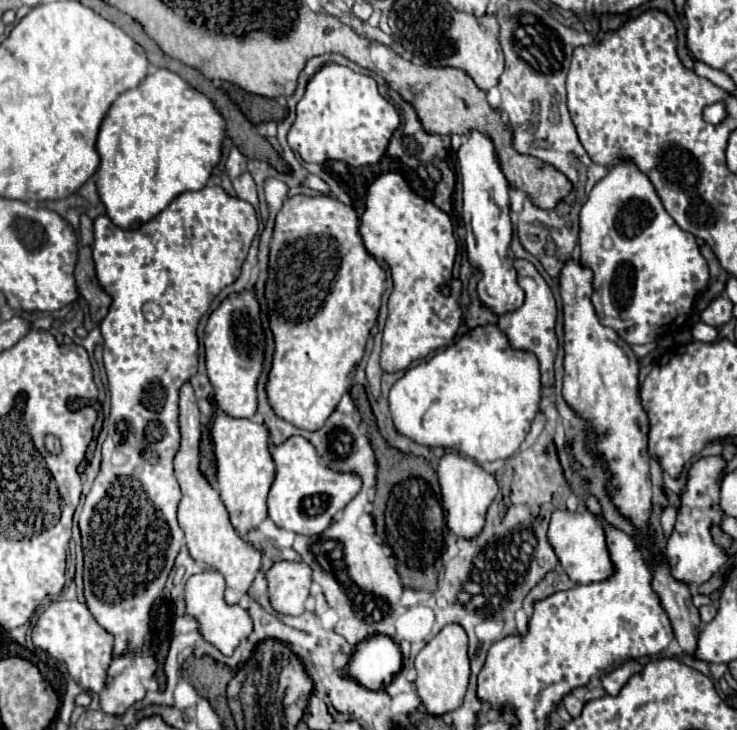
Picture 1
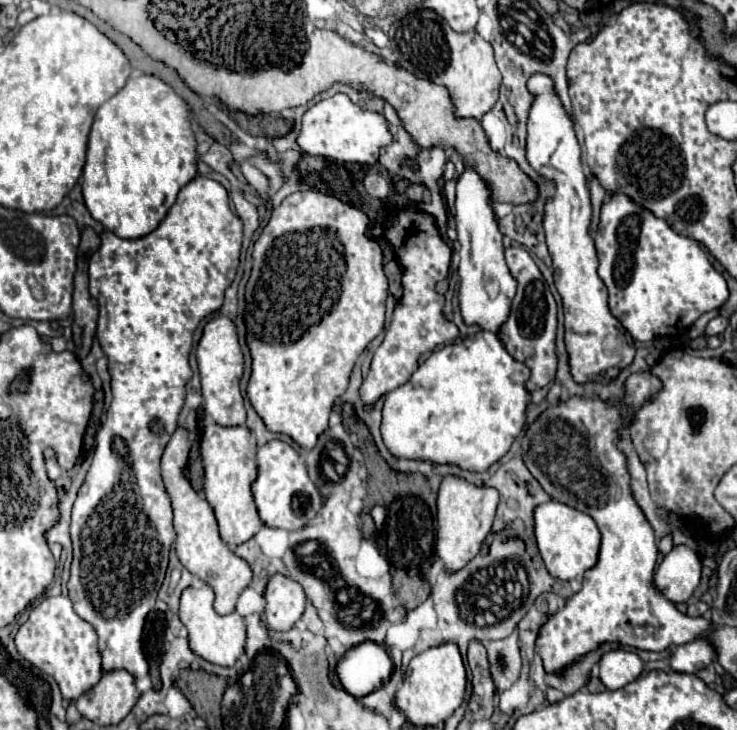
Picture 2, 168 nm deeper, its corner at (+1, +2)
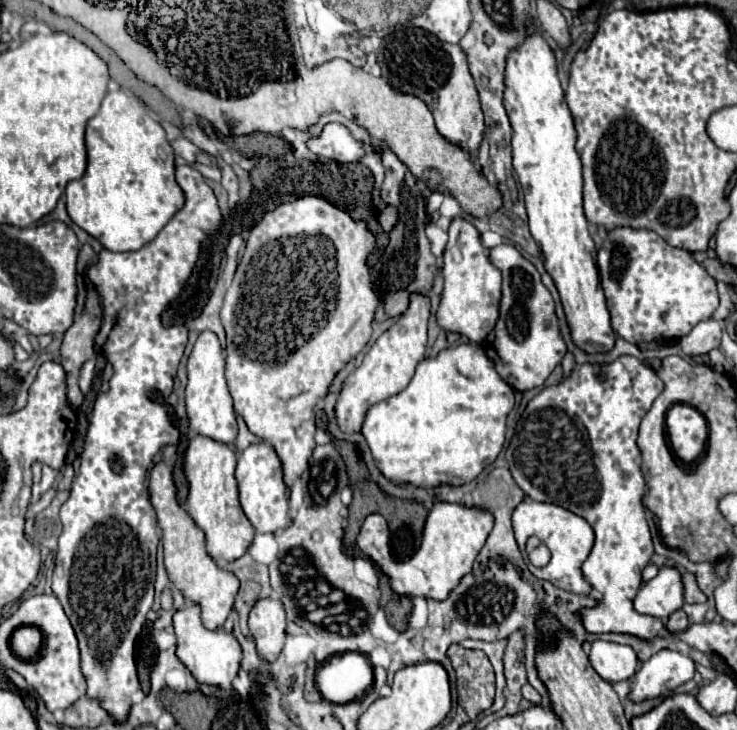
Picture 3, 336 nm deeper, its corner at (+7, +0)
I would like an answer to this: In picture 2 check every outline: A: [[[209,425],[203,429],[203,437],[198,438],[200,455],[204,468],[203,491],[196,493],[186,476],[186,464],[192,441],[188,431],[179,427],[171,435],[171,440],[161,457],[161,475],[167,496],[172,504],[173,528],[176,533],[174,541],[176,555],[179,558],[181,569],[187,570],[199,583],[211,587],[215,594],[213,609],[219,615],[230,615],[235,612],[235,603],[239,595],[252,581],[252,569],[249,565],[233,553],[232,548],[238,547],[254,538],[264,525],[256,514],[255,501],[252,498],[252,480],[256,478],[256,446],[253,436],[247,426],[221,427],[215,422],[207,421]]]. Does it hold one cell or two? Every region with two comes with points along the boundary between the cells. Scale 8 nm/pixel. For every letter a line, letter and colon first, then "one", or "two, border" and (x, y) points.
A: two, border (202, 494), (214, 515), (218, 535), (231, 548)

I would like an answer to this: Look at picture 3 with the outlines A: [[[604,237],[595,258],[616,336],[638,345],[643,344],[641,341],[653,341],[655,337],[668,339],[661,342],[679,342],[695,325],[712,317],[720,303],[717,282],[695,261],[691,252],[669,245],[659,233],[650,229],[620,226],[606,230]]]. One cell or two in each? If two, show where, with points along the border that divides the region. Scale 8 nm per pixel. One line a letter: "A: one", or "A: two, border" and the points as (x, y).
A: one

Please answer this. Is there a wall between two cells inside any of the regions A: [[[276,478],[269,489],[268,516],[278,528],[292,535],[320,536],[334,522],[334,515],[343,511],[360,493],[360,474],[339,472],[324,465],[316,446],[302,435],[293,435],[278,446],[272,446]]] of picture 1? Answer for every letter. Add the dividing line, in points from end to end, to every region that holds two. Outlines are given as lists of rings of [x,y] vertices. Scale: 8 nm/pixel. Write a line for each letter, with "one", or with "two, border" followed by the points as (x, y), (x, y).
A: one

